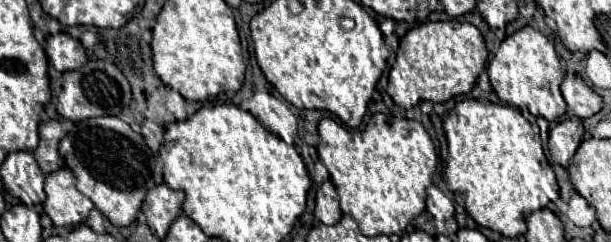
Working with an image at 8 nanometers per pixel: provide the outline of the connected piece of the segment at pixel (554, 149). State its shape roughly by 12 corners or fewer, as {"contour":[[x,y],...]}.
{"contour":[[577,117],[553,123],[551,159],[565,167],[583,141]]}

